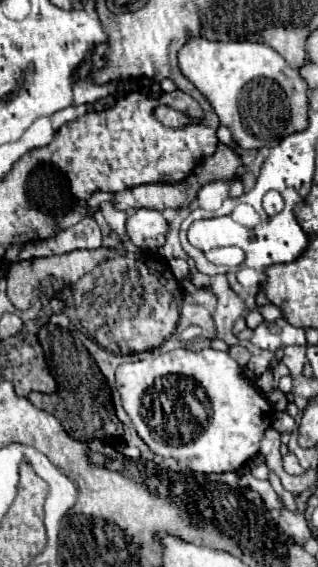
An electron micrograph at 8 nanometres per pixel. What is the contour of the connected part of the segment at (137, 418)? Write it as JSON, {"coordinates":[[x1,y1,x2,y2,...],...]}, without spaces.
{"coordinates":[[176,348,154,358,122,364,116,370,116,384,122,394,124,410,130,416,138,436,154,454,176,458,182,472,210,474,238,470,246,460,260,452,260,440,272,424,272,406,244,376,242,368,234,358,230,358,228,352,216,352,212,348,198,352]]}

